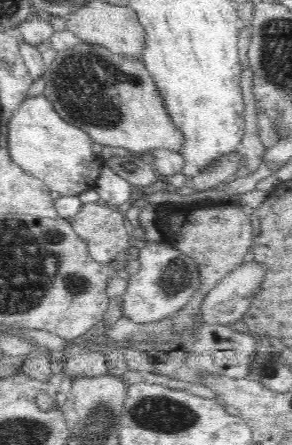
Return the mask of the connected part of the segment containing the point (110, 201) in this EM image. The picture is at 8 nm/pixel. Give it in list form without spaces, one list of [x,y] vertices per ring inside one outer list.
[[[103,165],[97,179],[95,191],[106,206],[114,210],[126,203],[133,194],[134,187],[130,182],[116,175],[107,165]]]

